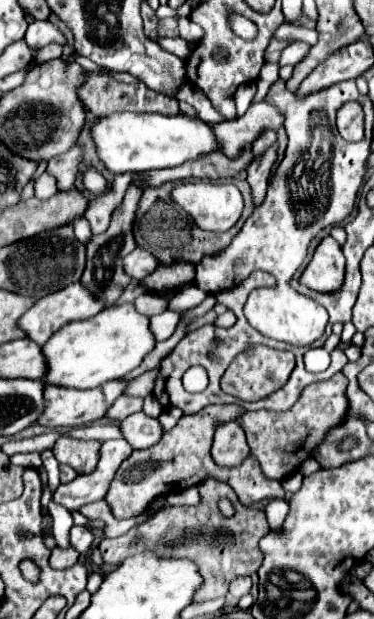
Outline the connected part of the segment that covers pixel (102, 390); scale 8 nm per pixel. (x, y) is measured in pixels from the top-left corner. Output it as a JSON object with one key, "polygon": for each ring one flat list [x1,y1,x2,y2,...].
{"polygon":[[106,382,104,386,92,388,92,390,60,390,58,386,48,386,44,390,44,410,36,418,34,424,44,428,60,428,60,426,86,426,94,420,100,420,108,406,122,394,126,382]]}

